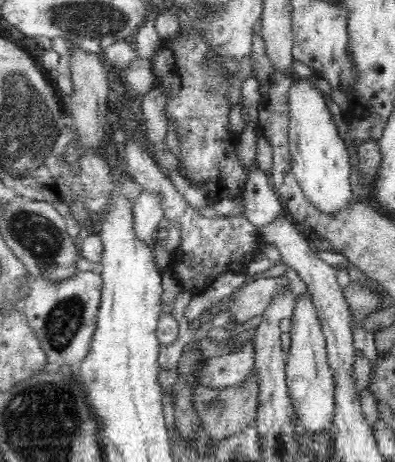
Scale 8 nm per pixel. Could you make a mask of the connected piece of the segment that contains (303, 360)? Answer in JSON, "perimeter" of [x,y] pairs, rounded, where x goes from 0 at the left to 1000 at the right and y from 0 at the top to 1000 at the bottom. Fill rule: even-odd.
{"perimeter":[[[775,623],[775,630],[749,647],[739,682],[732,686],[739,699],[737,749],[722,786],[732,866],[739,866],[739,877],[747,877],[747,885],[767,905],[765,922],[787,942],[810,937],[815,926],[841,918],[848,900],[846,820],[833,799],[825,723],[803,677],[790,636]]]}

